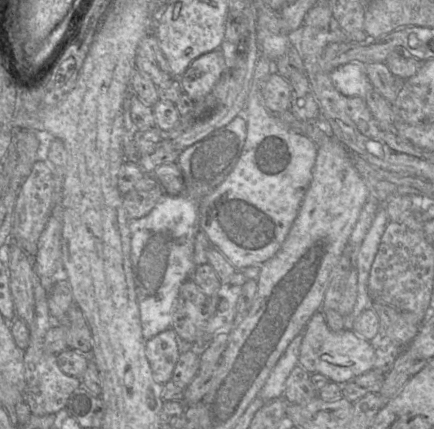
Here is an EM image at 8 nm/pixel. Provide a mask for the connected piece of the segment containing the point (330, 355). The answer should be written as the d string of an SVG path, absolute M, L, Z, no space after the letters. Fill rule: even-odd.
M317 311L307 323L300 345L299 364L310 374L320 373L330 381L343 385L373 369L375 344L360 337L353 330L332 331L322 311Z

